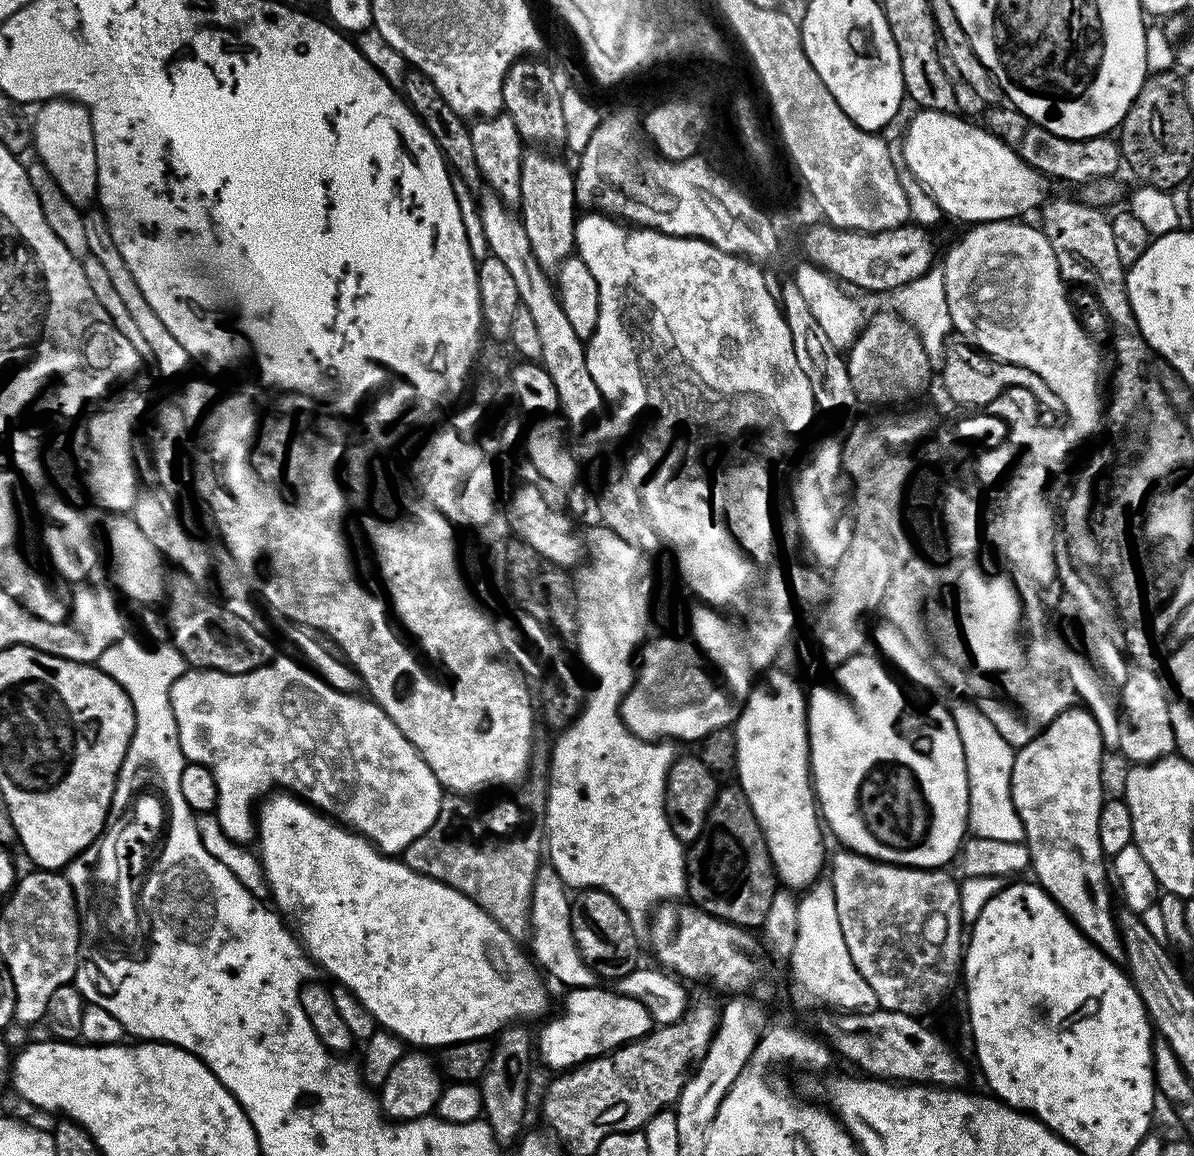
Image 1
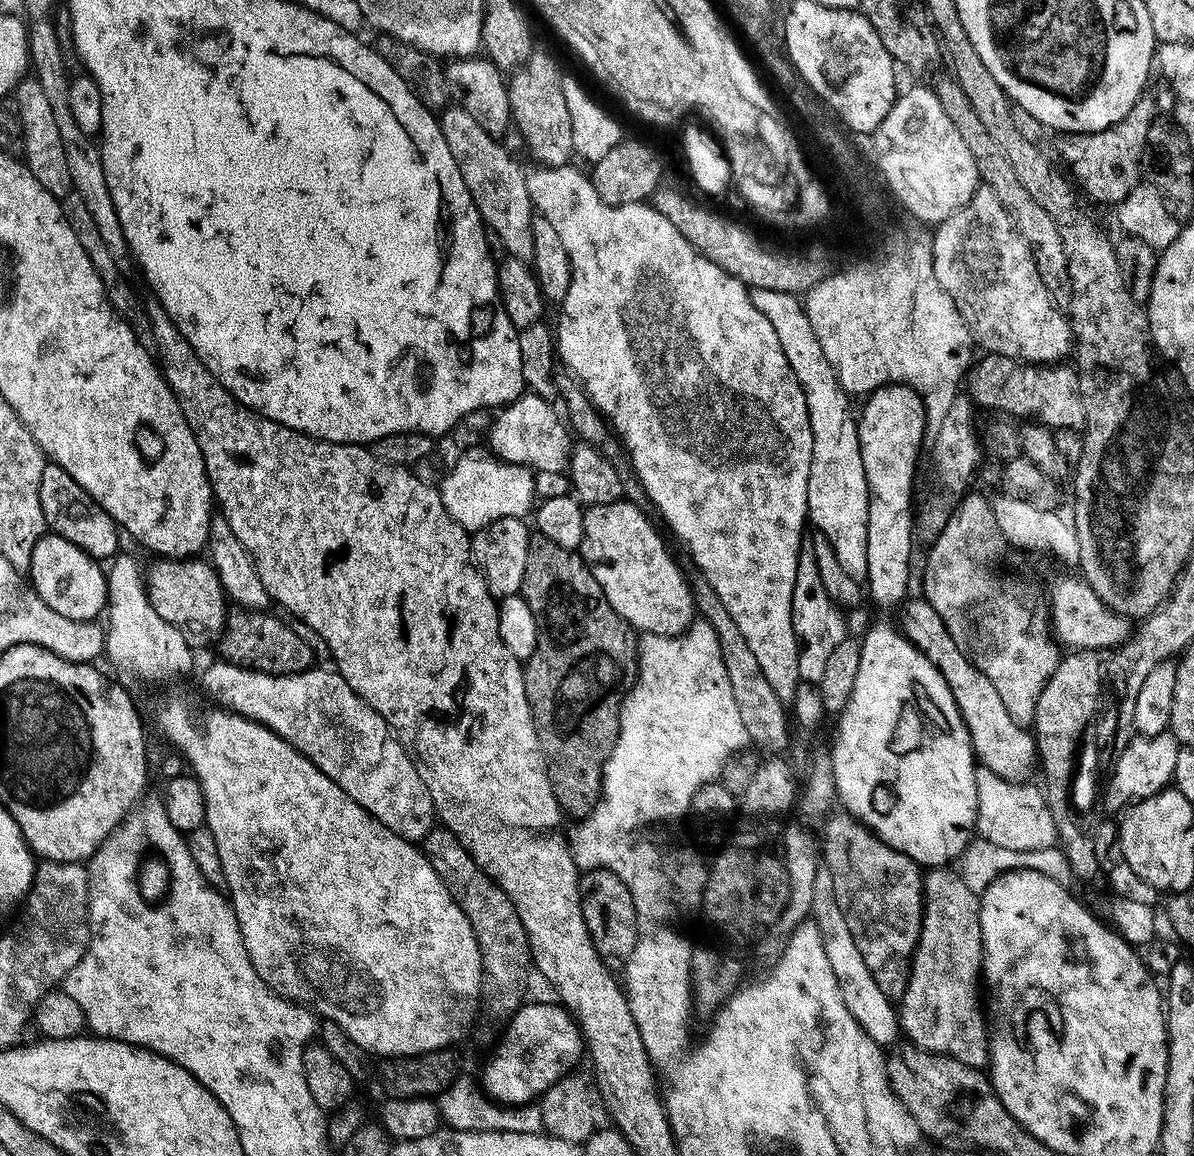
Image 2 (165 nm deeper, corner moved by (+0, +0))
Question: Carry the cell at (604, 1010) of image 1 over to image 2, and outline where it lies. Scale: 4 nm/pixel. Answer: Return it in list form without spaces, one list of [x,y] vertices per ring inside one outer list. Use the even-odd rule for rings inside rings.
[[[526,1002],[508,1021],[494,1046],[494,1054],[482,1070],[481,1087],[489,1099],[502,1106],[526,1106],[543,1096],[554,1082],[567,1075],[580,1056],[583,1036],[563,1005]]]

